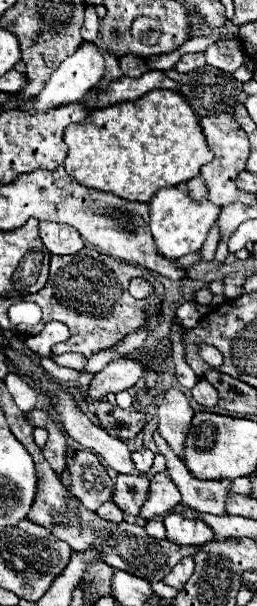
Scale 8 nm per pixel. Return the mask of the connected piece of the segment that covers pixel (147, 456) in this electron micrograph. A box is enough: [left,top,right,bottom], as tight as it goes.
[133,448,155,472]

